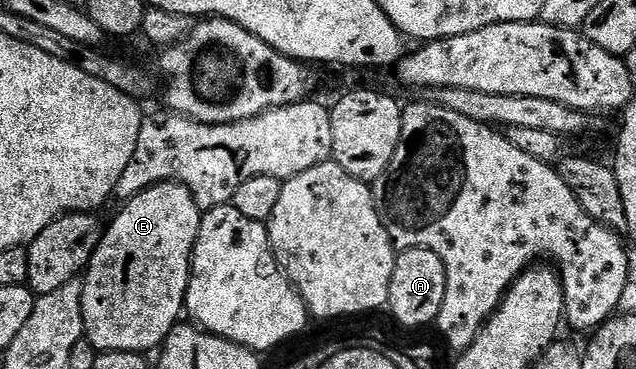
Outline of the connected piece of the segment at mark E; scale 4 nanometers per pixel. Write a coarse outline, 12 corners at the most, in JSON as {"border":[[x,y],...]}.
{"border":[[154,183],[83,275],[94,352],[160,348],[185,311],[202,210]]}

